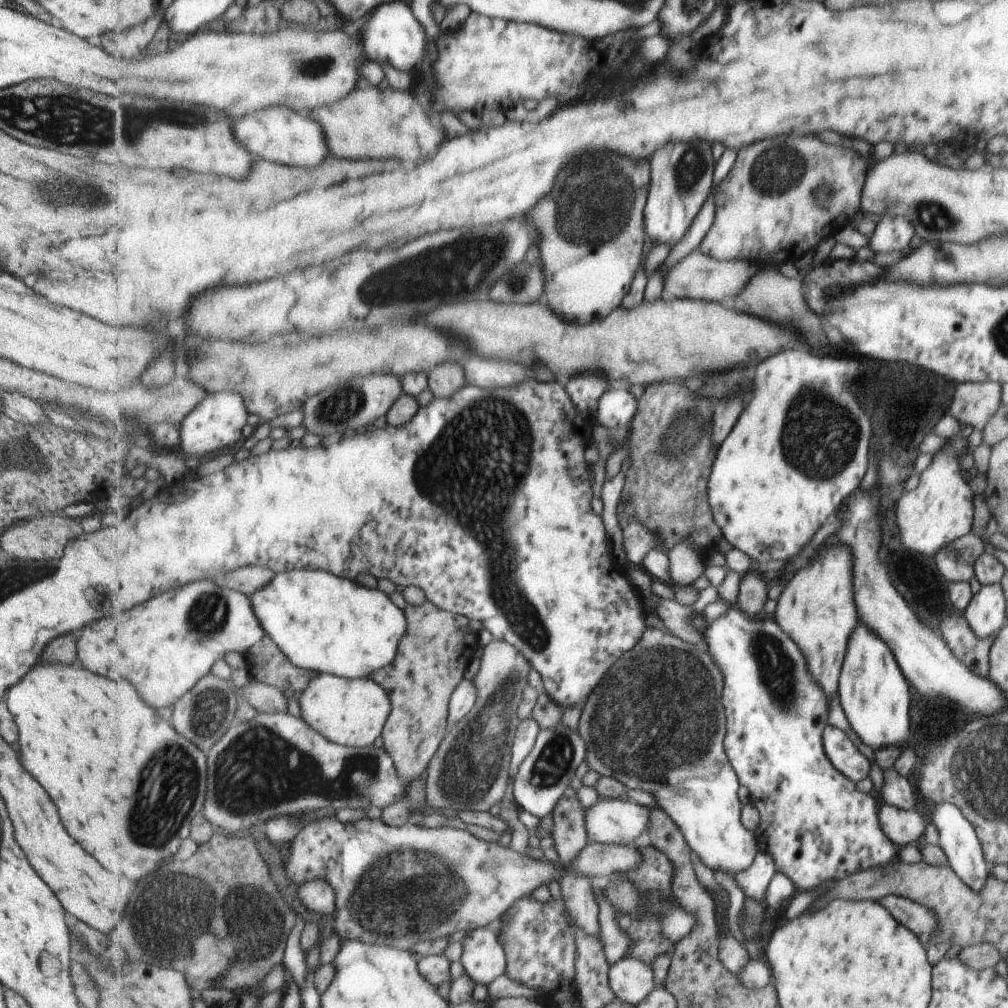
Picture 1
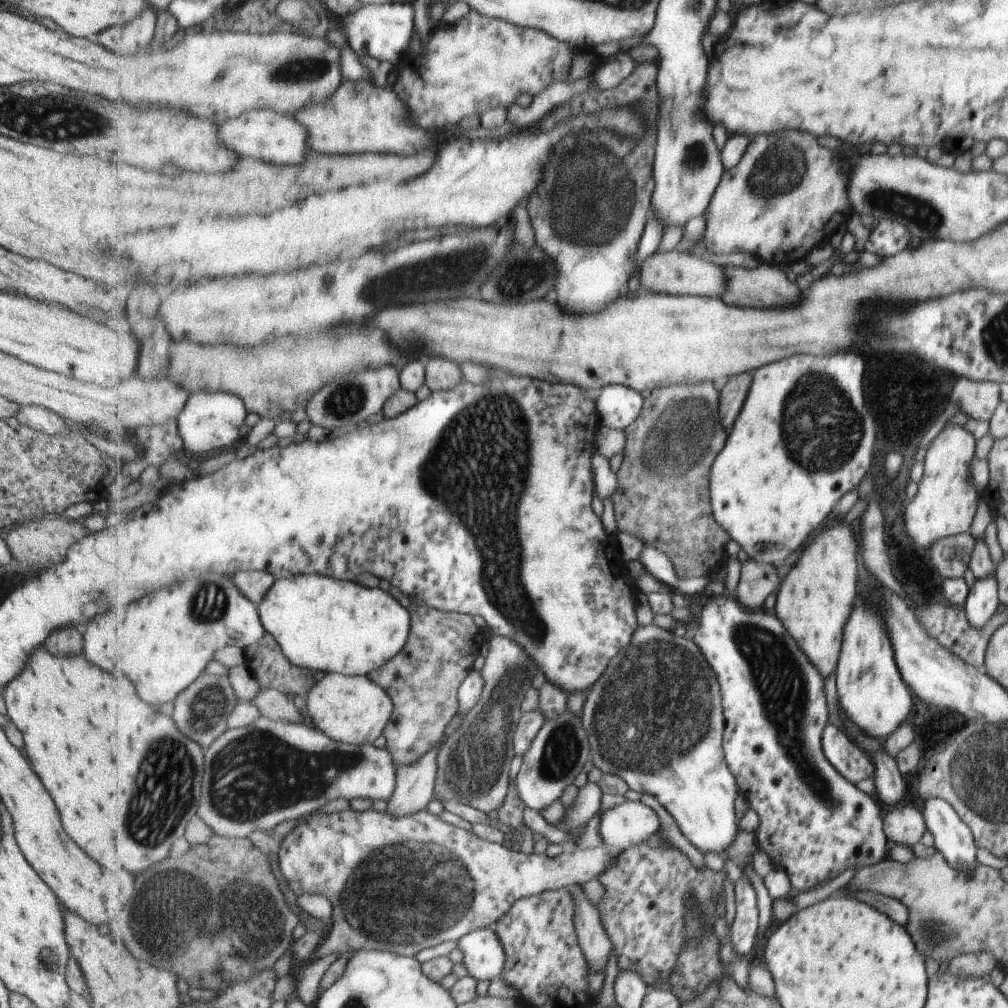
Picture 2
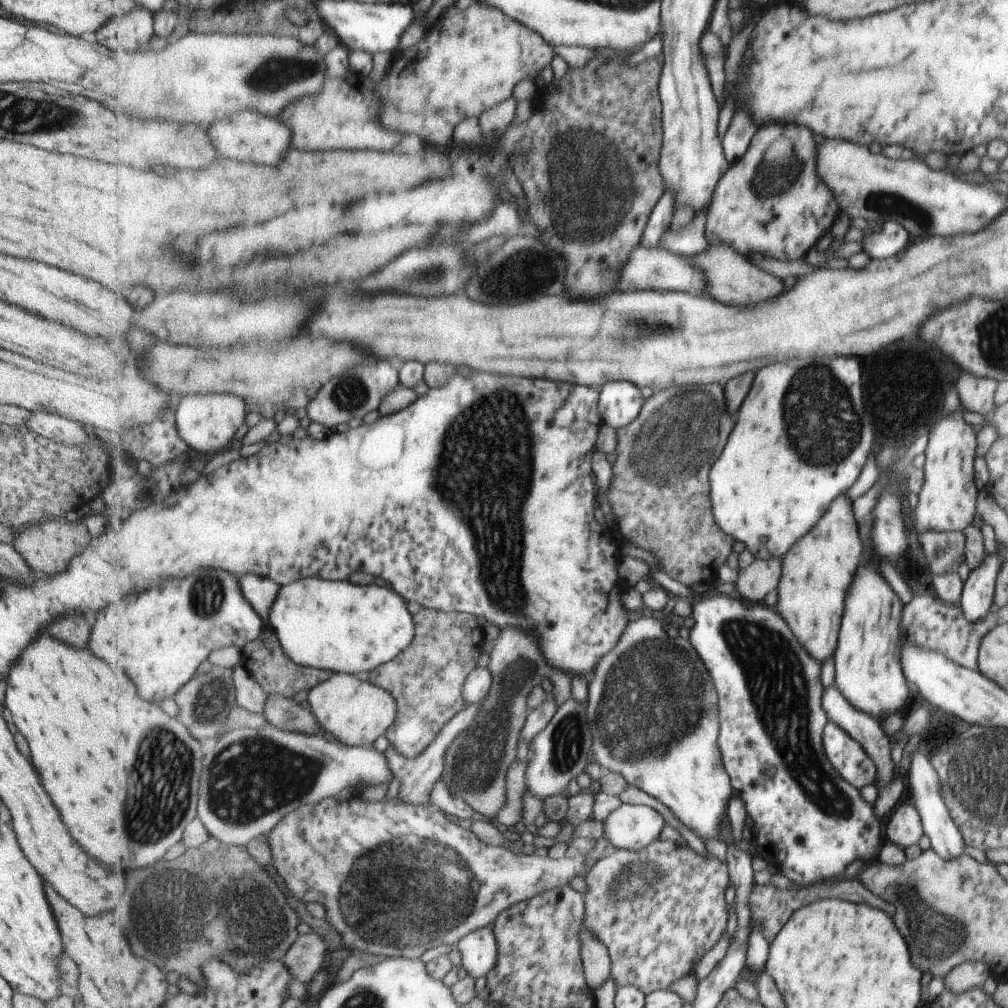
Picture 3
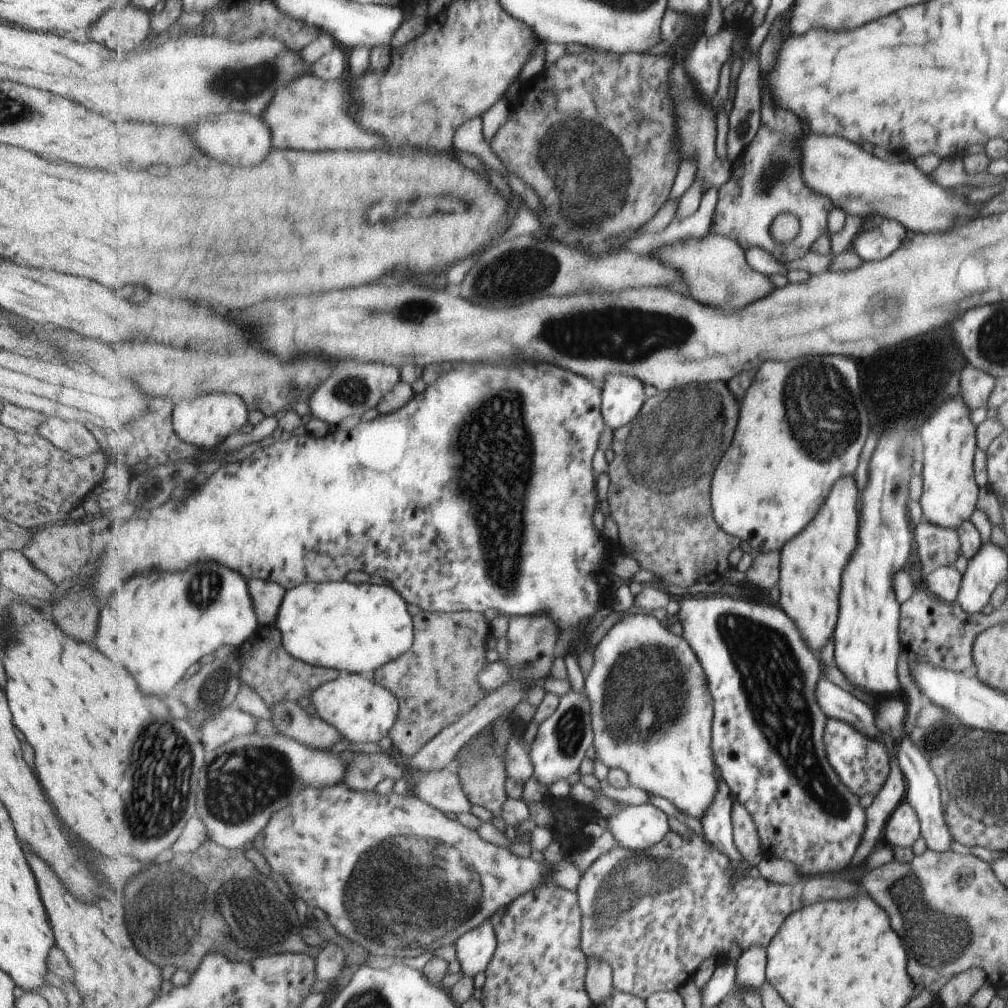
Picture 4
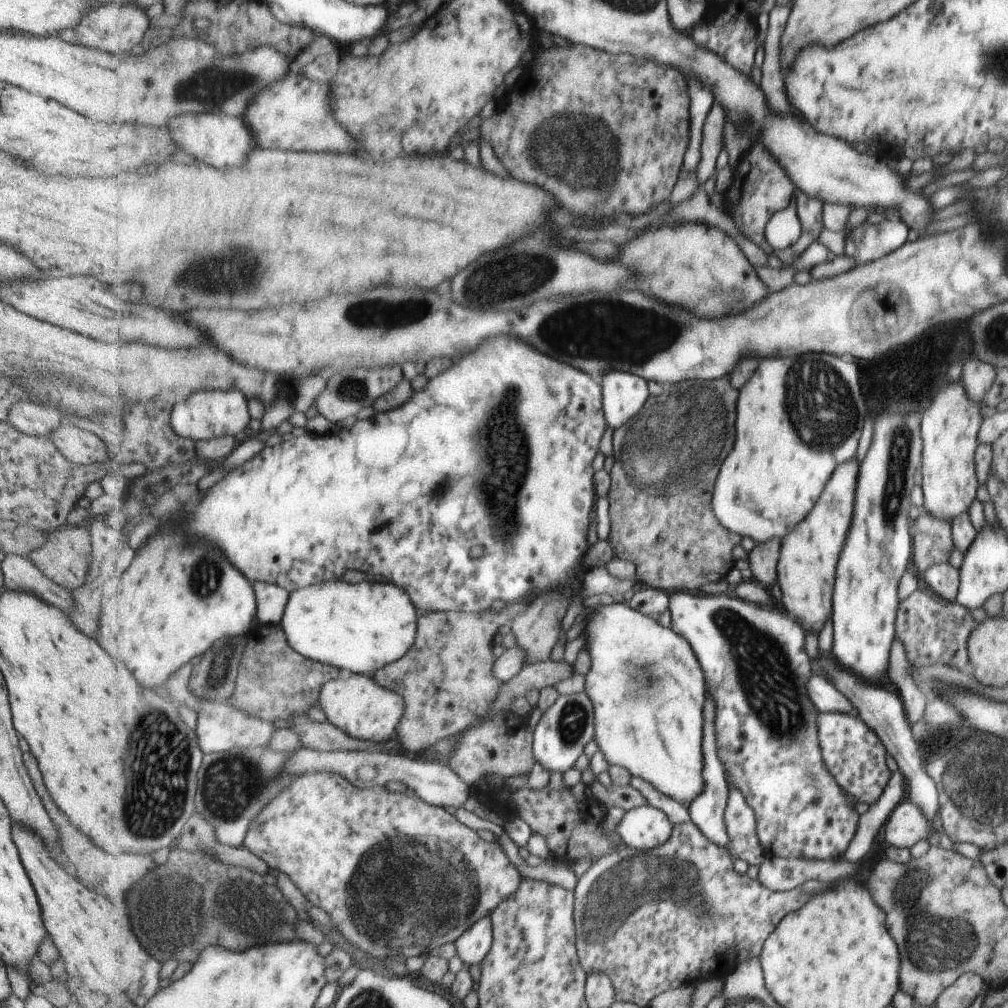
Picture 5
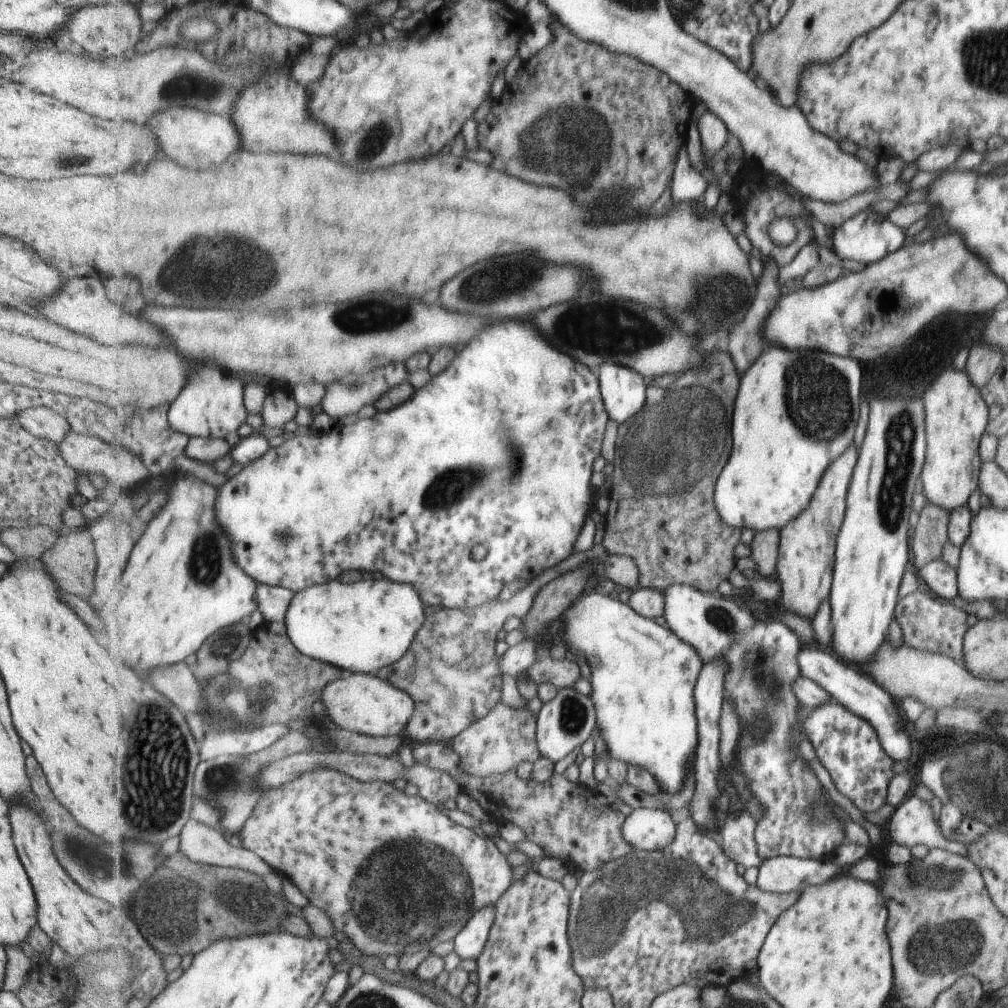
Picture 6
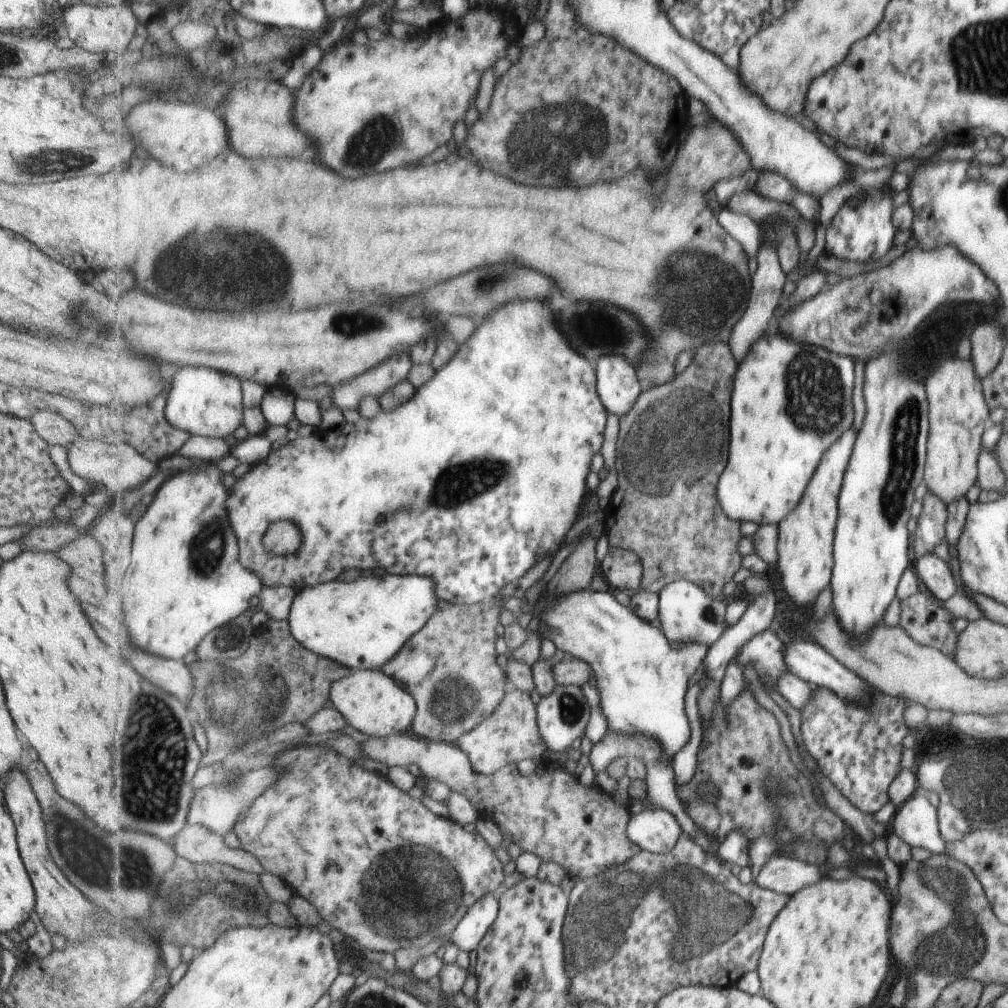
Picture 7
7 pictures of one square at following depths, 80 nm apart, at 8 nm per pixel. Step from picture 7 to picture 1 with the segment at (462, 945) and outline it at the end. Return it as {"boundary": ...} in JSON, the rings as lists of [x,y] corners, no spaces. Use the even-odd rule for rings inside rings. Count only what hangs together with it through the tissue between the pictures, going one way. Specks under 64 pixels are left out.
{"boundary":[[[496,926],[470,932],[463,940],[463,946],[462,961],[467,974],[478,984],[489,986],[496,978],[507,974],[507,950]]]}

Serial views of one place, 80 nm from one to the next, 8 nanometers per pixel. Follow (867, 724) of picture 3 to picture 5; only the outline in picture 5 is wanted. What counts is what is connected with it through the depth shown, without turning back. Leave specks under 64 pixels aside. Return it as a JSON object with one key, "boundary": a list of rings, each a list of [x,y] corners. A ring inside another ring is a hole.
{"boundary":[[[812,675],[806,685],[806,692],[811,698],[818,712],[836,711],[839,713],[853,714],[858,717],[857,710],[849,703],[843,694],[840,694],[826,679]]]}

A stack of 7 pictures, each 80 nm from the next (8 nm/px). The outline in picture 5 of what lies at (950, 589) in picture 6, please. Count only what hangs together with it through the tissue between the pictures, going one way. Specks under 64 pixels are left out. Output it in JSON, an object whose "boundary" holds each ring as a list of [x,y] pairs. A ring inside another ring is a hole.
{"boundary":[[[948,562],[933,564],[924,571],[924,582],[931,590],[947,601],[957,600],[960,573]]]}

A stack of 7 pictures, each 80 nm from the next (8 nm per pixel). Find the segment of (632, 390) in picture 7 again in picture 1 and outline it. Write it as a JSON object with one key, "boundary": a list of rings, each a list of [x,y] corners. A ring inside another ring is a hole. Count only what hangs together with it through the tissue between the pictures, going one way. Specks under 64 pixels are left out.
{"boundary":[[[614,385],[601,398],[598,423],[608,428],[630,427],[640,406],[641,400],[630,392],[628,386]]]}

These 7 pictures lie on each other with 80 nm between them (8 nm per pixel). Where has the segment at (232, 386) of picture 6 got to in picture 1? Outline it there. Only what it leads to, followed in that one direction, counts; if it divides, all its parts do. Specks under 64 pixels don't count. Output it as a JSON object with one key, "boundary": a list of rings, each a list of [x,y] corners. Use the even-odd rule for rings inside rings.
{"boundary":[[[222,391],[210,394],[186,417],[181,427],[182,447],[190,456],[212,454],[224,448],[230,448],[245,439],[244,428],[249,424],[249,405],[239,392]]]}

